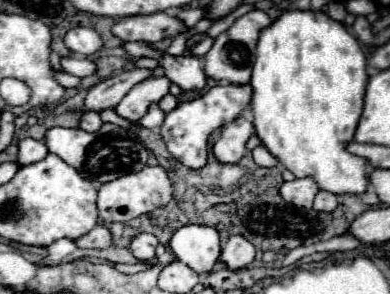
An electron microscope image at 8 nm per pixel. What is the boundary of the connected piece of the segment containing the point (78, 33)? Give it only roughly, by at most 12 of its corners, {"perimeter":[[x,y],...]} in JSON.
{"perimeter":[[77,26],[65,34],[71,52],[91,56],[103,40],[93,28]]}

